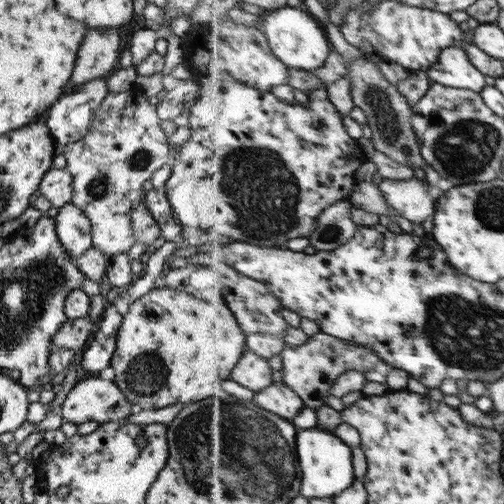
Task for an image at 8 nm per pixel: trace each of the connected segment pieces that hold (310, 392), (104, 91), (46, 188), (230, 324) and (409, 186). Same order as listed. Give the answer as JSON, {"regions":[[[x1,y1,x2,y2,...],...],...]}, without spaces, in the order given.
{"regions":[[[322,330,318,334,310,337,302,346,287,346,283,356,283,381,289,384,300,396,303,396,307,407,319,410,326,404,332,402,332,387,338,383,339,378,350,370,360,370,368,372,376,370,382,364,389,364,384,360,374,348,364,348,342,340,336,336,324,333]],[[94,79,76,85,56,100,45,123,58,148,79,141,88,132,96,109,108,93,107,81]],[[52,166,42,177,39,191,51,202,51,206,62,208,66,203,71,202,73,195,72,175,65,168,56,169]],[[158,284,124,309,125,316,116,336,116,349,109,366,115,372,114,382,135,410,160,410,178,403,188,406,214,394,226,394,224,382,232,380,234,369,248,349,247,332,244,332,239,318,226,301,204,302,188,292]],[[415,176,410,180,386,178,379,184,397,214,412,223,422,224,436,214,438,200,433,195,434,187,427,179]]]}

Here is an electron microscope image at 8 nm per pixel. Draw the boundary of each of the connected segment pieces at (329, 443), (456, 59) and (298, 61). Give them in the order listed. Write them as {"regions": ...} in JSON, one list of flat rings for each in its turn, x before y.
{"regions":[[[316,427,303,429,299,436,299,453,304,484,301,494,313,498,336,497,347,491,357,480,355,448,350,448,335,432]],[[460,47,447,48,439,62,429,70,429,76,435,83,481,93,488,86,486,74,472,64,468,52]],[[284,7,271,11,262,27,274,52,291,68,314,71,330,58,330,39,324,25,304,7]]]}

